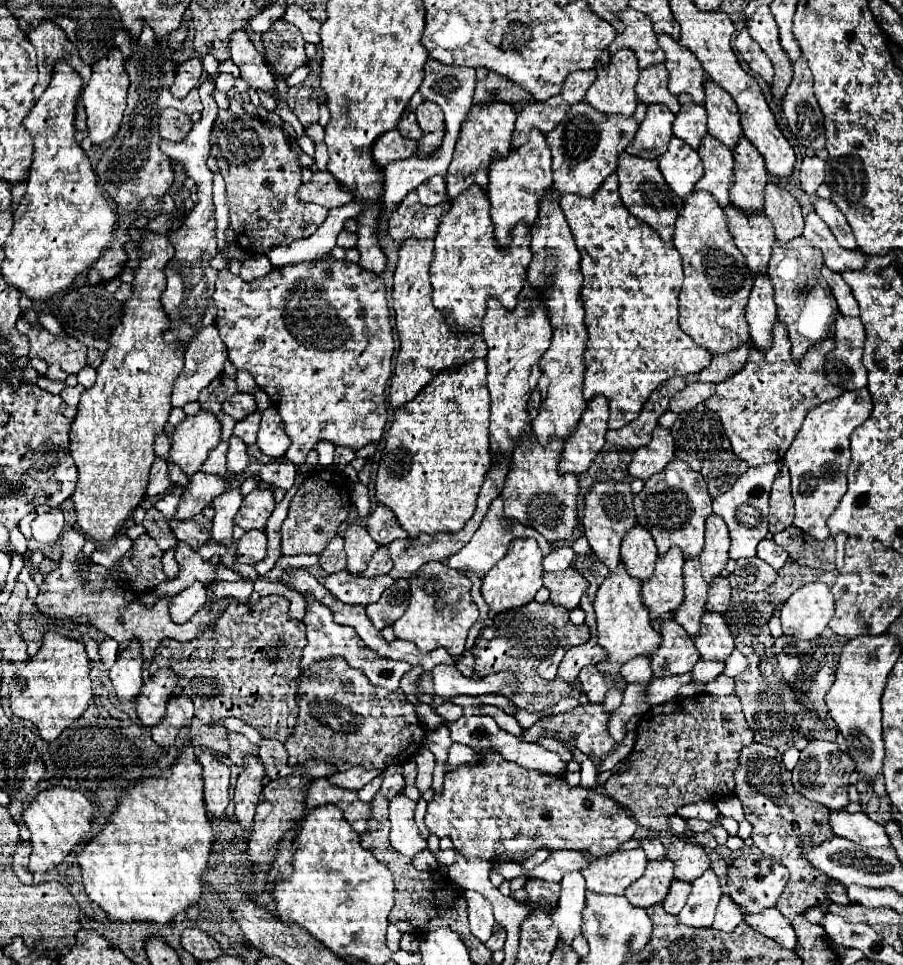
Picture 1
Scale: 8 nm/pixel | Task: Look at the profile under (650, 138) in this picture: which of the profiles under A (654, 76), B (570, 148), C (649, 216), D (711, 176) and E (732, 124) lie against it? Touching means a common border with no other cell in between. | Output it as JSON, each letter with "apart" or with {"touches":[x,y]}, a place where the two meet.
{"A":{"touches":[664,105]},"B":{"touches":[633,138]},"C":{"touches":[640,156]},"D":"apart","E":"apart"}

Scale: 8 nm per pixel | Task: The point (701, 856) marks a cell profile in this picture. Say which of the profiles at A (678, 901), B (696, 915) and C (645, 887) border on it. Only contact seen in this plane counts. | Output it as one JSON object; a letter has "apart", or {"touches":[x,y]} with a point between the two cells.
{"A":{"touches":[683,880]},"B":{"touches":[700,875]},"C":{"touches":[673,866]}}

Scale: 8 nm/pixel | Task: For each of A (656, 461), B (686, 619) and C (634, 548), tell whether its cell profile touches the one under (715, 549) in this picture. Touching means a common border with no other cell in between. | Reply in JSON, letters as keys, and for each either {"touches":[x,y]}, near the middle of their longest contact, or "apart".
{"A":"apart","B":{"touches":[701,572]},"C":"apart"}

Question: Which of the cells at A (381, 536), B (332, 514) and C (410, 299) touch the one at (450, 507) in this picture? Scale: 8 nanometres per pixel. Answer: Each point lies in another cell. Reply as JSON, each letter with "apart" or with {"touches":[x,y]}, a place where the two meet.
{"A":{"touches":[394,517]},"B":"apart","C":{"touches":[436,377]}}

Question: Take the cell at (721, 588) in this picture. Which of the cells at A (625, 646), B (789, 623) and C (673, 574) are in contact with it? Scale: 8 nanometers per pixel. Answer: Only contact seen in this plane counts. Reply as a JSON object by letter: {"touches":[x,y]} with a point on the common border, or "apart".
{"A":"apart","B":"apart","C":"apart"}

